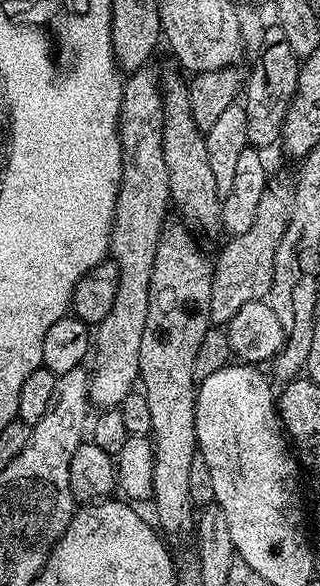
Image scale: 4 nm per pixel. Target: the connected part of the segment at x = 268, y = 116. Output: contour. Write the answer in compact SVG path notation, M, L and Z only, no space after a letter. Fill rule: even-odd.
M271 25L265 31L266 47L262 49L253 72L247 75L243 87L243 106L247 113L247 137L249 146L258 149L278 146L285 114L297 92L301 72L299 58L287 43L287 36L278 25Z

